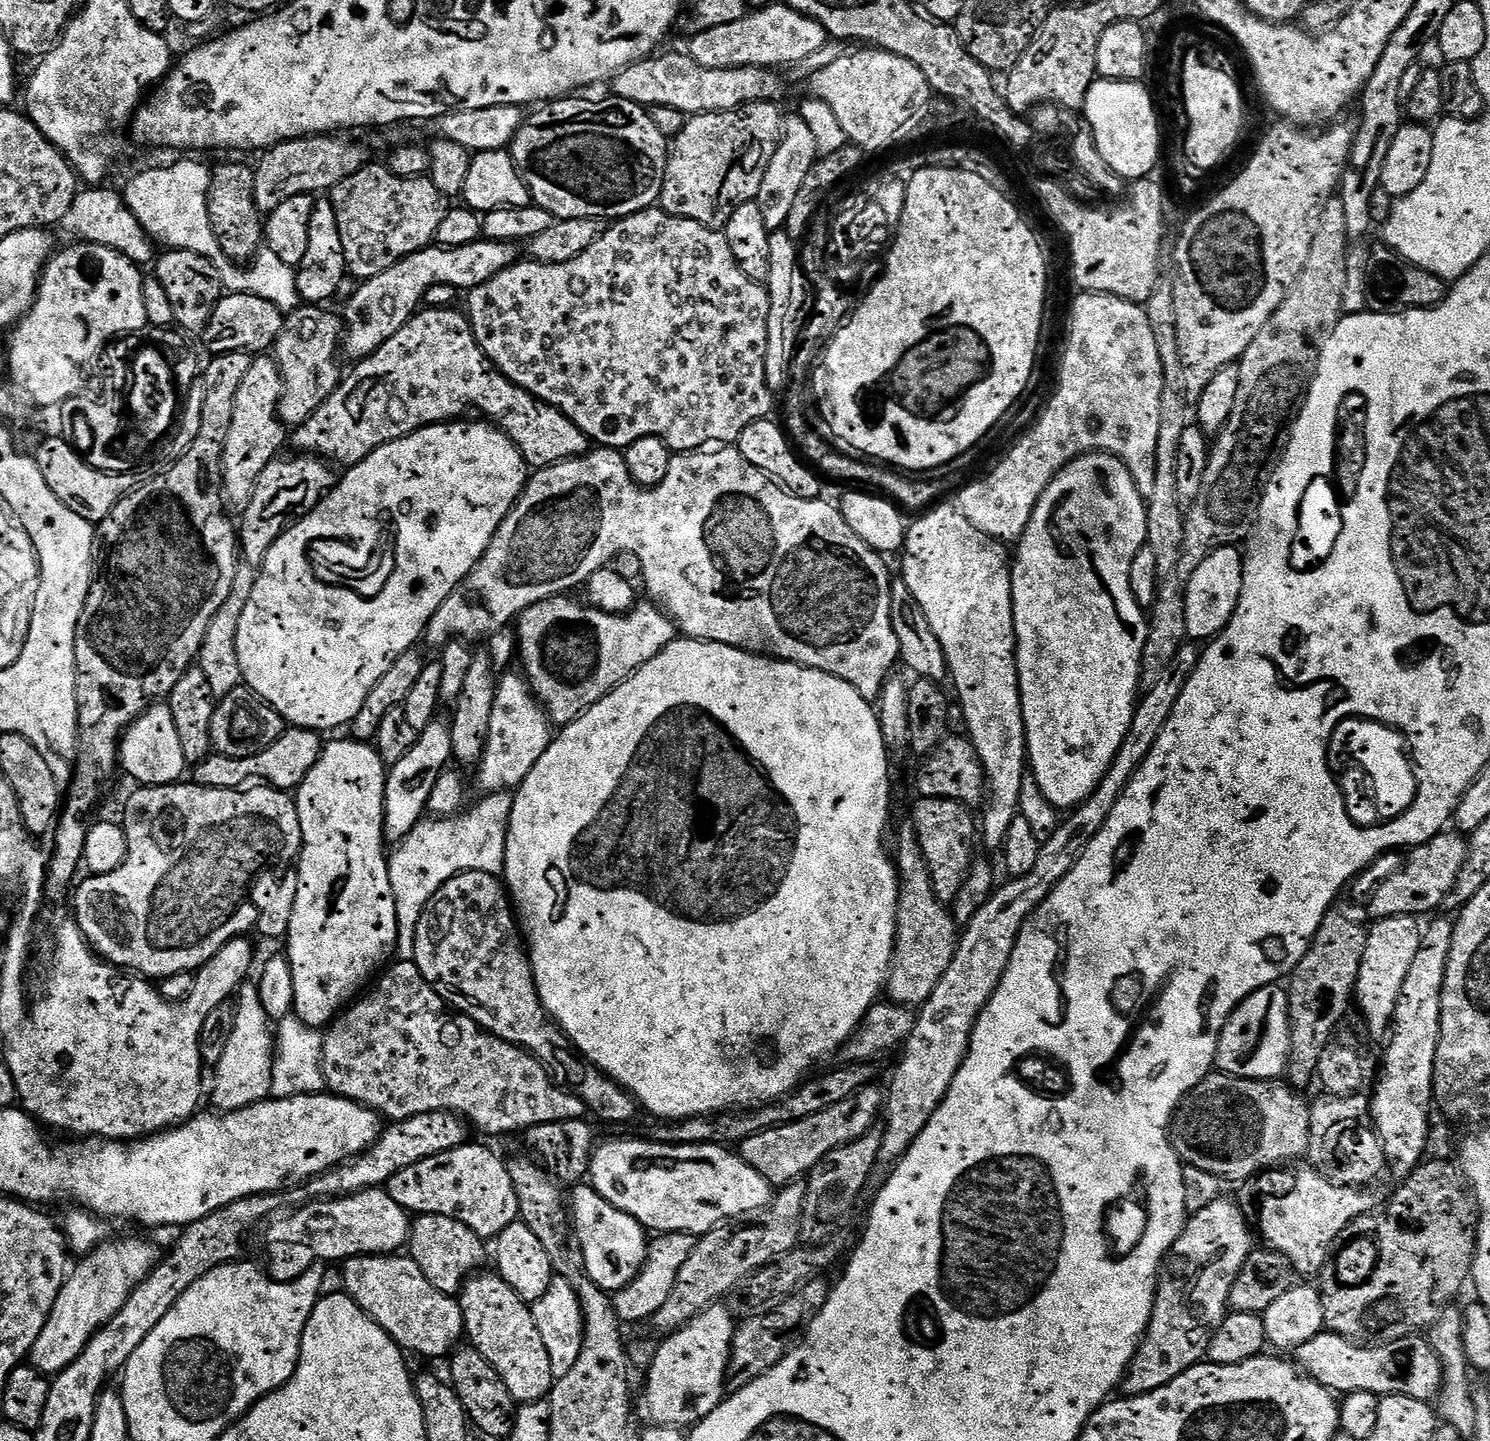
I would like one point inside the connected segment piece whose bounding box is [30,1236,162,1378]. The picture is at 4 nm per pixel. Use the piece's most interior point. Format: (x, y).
(92, 1293)

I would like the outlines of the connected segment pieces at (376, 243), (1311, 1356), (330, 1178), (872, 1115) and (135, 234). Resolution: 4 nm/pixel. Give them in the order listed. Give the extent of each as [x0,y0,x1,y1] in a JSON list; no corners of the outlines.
[[330,163,446,282],[1294,1330,1444,1402],[307,1110,469,1198],[738,1086,886,1186],[60,186,156,266]]

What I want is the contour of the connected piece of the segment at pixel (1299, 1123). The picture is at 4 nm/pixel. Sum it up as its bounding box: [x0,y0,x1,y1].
[1170,1070,1310,1182]

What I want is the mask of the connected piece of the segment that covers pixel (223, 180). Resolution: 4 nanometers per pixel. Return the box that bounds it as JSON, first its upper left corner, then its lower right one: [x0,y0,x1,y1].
[208,164,265,262]

